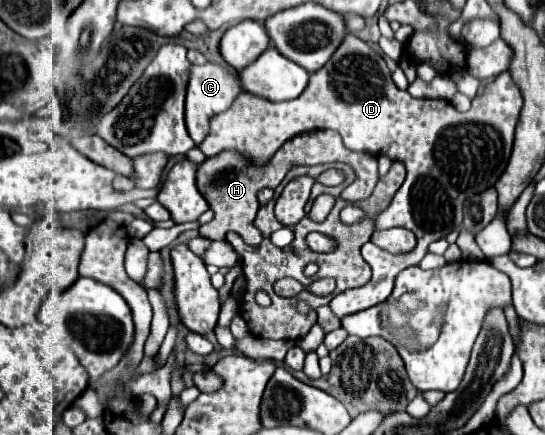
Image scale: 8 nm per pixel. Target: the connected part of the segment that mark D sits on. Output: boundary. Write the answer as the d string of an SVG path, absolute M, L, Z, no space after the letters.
M347 34L347 38L343 40L343 46L339 46L339 50L329 58L329 62L321 70L311 74L311 82L299 98L287 100L287 102L269 102L267 98L255 96L249 92L241 94L235 100L235 104L231 106L231 110L225 110L211 118L209 136L203 140L203 144L199 144L199 148L205 156L215 156L223 150L239 150L253 164L259 166L259 164L269 162L269 158L289 138L303 134L303 132L317 130L317 128L319 130L331 128L341 134L343 144L349 150L369 152L373 156L385 154L385 156L405 164L407 178L405 178L403 186L397 190L391 204L383 212L373 216L373 224L375 224L375 230L387 230L393 226L409 228L417 236L417 248L411 254L393 255L371 241L365 243L361 248L361 254L371 267L371 282L365 284L363 288L345 290L329 302L329 308L333 310L333 314L339 320L343 320L349 314L357 314L361 310L367 310L371 306L385 302L393 290L393 282L395 282L397 274L403 268L417 266L423 260L423 256L427 254L427 248L431 242L445 238L453 230L461 230L461 208L463 208L463 202L467 200L467 196L495 186L495 182L507 168L521 108L523 108L523 96L509 72L499 74L491 84L487 84L485 92L475 96L469 112L455 110L455 106L451 106L447 100L429 100L429 98L417 100L407 90L399 90L393 84L391 72L389 72L385 60L375 50L371 50L367 46L367 42L363 42L361 38L357 38L353 34Z

